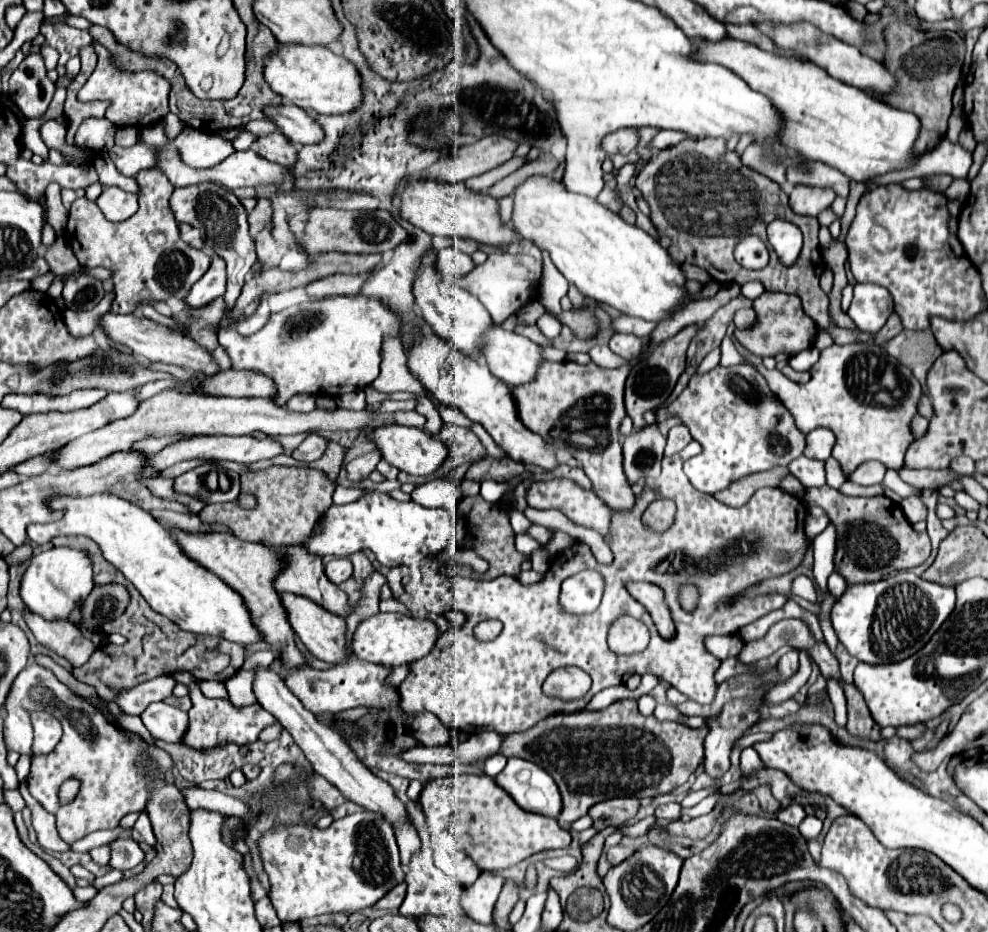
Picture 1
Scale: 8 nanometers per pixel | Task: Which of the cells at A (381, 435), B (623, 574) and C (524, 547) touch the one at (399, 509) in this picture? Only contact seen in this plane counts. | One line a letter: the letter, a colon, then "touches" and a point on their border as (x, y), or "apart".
A: apart
B: touches (425, 557)
C: apart

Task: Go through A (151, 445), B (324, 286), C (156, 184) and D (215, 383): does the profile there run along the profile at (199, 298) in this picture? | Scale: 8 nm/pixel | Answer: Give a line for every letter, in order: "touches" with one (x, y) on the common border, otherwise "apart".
A: apart
B: apart
C: touches (199, 279)
D: apart

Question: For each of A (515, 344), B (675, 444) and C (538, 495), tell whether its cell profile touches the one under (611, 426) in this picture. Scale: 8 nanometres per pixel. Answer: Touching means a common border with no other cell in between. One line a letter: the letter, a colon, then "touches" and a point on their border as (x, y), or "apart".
A: touches (531, 379)
B: apart
C: touches (601, 499)

